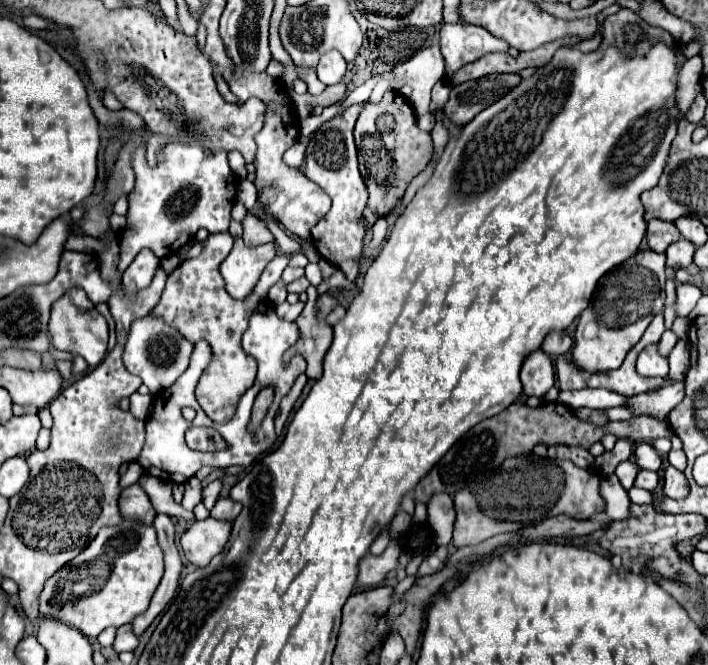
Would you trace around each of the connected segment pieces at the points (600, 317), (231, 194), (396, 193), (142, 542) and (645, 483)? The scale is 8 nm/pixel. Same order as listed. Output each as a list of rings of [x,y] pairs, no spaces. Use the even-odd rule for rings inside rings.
[[[652,250],[636,252],[636,256],[626,260],[626,264],[638,268],[616,268],[612,272],[612,282],[600,282],[590,306],[580,314],[576,326],[572,360],[576,360],[580,368],[595,372],[594,366],[599,371],[613,370],[621,366],[630,348],[642,338],[652,318],[664,310],[664,262],[664,254],[656,254]]]
[[[168,144],[168,146],[164,146],[164,160],[156,168],[148,168],[146,160],[142,156],[142,150],[136,150],[134,170],[136,170],[136,186],[134,186],[132,194],[128,196],[128,200],[130,200],[128,224],[120,234],[122,252],[120,252],[118,272],[124,272],[142,248],[148,248],[158,258],[164,258],[164,256],[168,256],[168,252],[174,252],[178,248],[178,240],[182,236],[186,236],[190,240],[200,228],[206,228],[212,234],[228,230],[230,210],[234,206],[238,178],[228,164],[226,152],[208,152],[200,144]]]
[[[388,90],[378,104],[366,102],[362,106],[354,128],[354,138],[358,148],[360,172],[370,192],[364,220],[366,224],[374,224],[378,216],[388,214],[394,206],[398,206],[410,180],[428,166],[432,156],[432,138],[430,132],[418,128],[416,114],[410,102],[394,90]]]
[[[122,520],[118,526],[102,528],[80,556],[46,580],[40,592],[38,612],[40,616],[78,628],[88,638],[96,638],[104,628],[120,628],[130,624],[140,612],[146,612],[162,572],[162,550],[156,542],[154,528],[138,520]]]
[[[640,470],[640,476],[638,476],[638,480],[636,480],[634,486],[652,492],[658,486],[658,474],[656,472],[648,472],[648,470]]]

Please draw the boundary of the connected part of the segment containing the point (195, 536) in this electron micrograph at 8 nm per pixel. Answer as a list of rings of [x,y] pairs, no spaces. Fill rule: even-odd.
[[[208,516],[206,520],[194,522],[180,540],[184,556],[188,562],[196,567],[206,567],[210,560],[222,552],[228,536],[230,536],[232,522],[230,520],[216,520]]]

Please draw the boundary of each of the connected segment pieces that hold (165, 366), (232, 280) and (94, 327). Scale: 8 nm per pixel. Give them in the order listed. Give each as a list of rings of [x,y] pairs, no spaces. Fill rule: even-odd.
[[[150,312],[132,322],[122,360],[124,360],[126,370],[130,374],[140,376],[142,382],[148,386],[150,394],[156,394],[160,390],[170,388],[180,378],[180,374],[184,374],[184,370],[188,368],[190,356],[192,356],[192,348],[194,344],[184,340],[184,336],[180,336],[176,328],[172,328],[170,324],[160,320],[160,316],[154,316]]]
[[[242,238],[234,240],[234,248],[220,264],[220,274],[226,282],[226,292],[244,300],[256,286],[266,264],[276,256],[274,242],[260,246],[246,246]]]
[[[70,288],[60,300],[52,304],[52,316],[50,316],[48,330],[52,334],[54,348],[82,356],[90,364],[90,368],[96,368],[102,362],[106,354],[106,342],[108,342],[108,324],[104,316],[96,312],[94,304],[88,300],[84,290]]]

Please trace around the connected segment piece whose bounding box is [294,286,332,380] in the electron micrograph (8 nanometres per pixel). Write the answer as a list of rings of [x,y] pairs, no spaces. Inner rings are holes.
[[[310,286],[306,290],[308,300],[298,316],[296,324],[300,328],[300,340],[294,344],[294,352],[302,354],[308,362],[306,376],[318,380],[322,376],[322,362],[324,354],[328,352],[332,344],[332,326],[324,320],[318,318],[318,292],[316,287]]]

